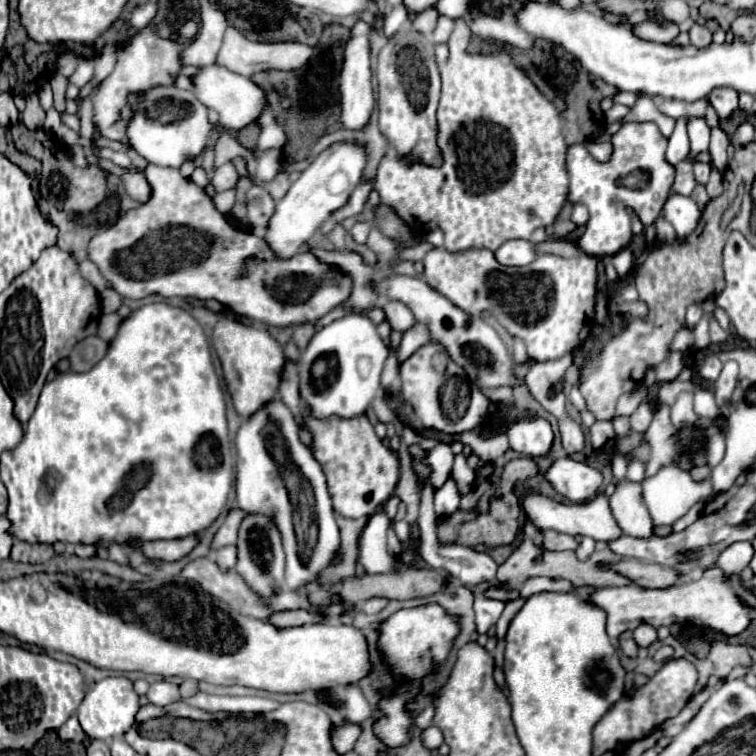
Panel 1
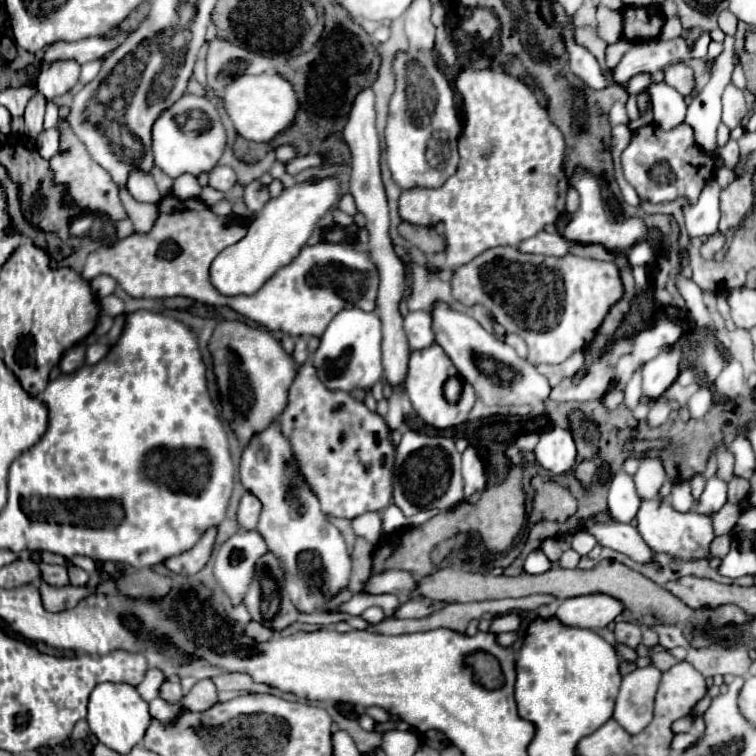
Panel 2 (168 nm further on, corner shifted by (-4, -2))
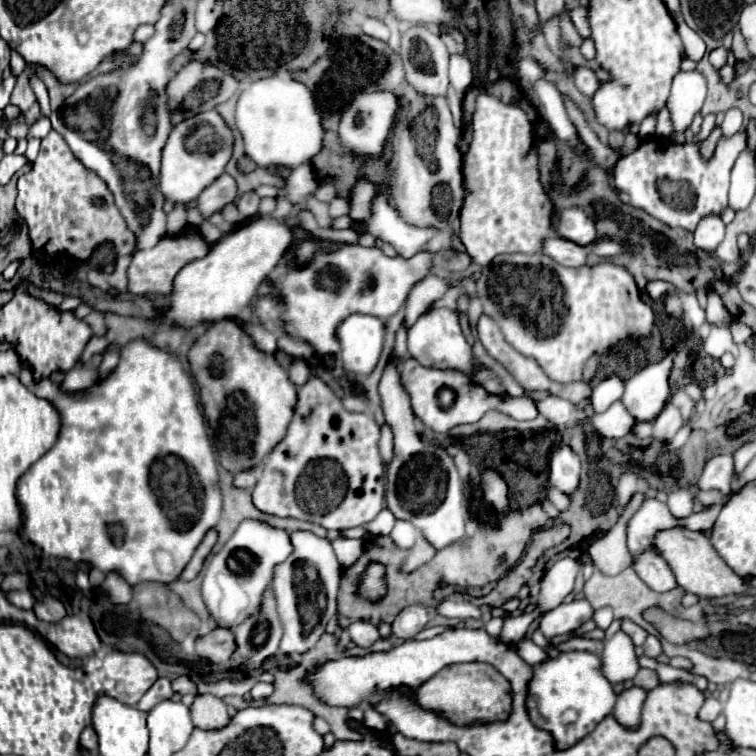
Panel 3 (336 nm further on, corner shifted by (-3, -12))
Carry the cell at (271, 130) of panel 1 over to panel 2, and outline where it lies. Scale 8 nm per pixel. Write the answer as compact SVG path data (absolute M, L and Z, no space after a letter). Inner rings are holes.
M283 144L283 146L275 148L275 156L277 156L277 160L279 160L279 162L287 164L289 160L293 160L293 158L297 156L297 152L295 152L295 148L293 148L291 144Z

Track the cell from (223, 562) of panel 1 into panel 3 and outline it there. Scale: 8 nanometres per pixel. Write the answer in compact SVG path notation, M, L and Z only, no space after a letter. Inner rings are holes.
M242 520L234 536L218 554L212 556L202 580L202 598L216 624L220 628L234 628L248 616L258 614L264 594L272 586L274 566L284 562L290 554L290 532L268 526L262 520Z

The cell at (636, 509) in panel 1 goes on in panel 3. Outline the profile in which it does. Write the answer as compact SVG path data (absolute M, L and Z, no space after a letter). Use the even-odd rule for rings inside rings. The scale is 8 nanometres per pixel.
M670 528L656 534L654 546L664 552L664 560L672 568L678 584L696 596L702 598L722 598L728 594L744 594L748 590L748 582L734 574L724 560L712 548L708 536L704 532L692 532L688 528Z

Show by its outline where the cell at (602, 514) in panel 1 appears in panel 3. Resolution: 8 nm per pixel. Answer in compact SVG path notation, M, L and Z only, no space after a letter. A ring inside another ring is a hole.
M654 550L644 552L640 558L634 560L632 568L636 570L636 574L656 592L668 592L672 588L676 588L676 578L674 572L670 570L670 566L666 564L664 558L656 556Z

